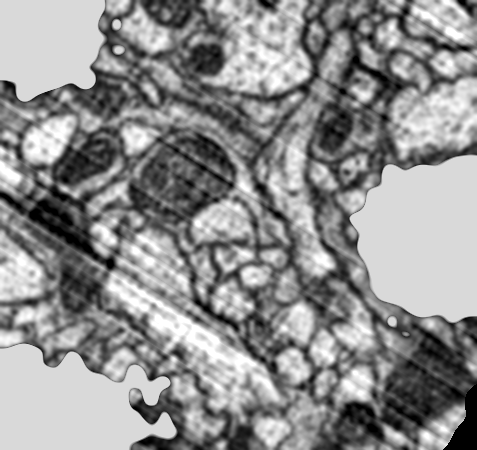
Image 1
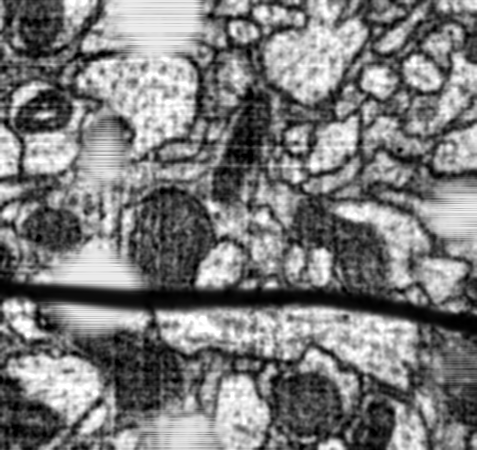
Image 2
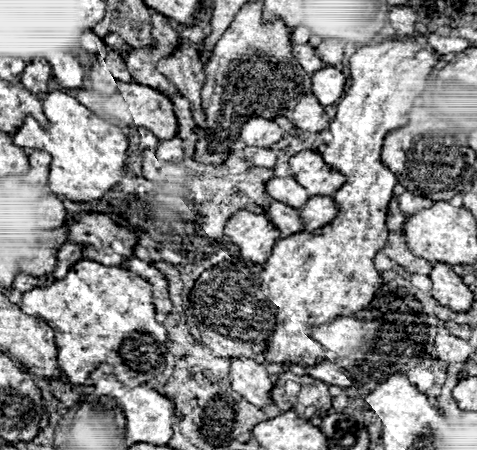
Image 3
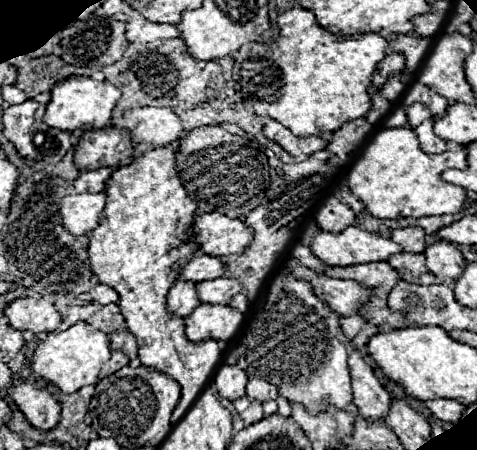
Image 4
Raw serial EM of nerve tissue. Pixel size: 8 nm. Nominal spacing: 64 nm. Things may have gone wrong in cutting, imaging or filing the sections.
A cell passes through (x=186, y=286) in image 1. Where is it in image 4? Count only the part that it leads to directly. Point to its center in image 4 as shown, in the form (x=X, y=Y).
(x=136, y=249)

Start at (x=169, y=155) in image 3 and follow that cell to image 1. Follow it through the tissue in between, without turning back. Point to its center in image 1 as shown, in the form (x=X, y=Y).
(x=323, y=181)

